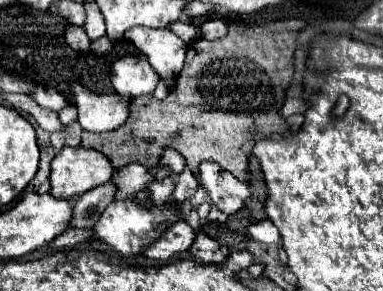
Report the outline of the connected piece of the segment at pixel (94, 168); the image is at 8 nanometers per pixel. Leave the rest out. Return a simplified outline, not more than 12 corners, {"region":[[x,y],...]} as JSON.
{"region":[[65,146],[51,162],[51,196],[71,200],[113,176],[93,148]]}

